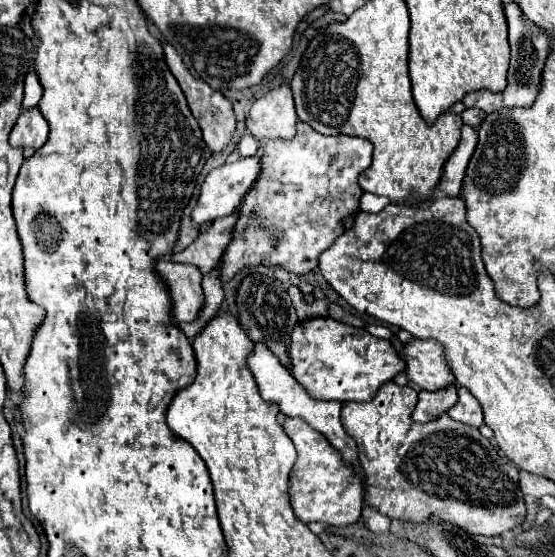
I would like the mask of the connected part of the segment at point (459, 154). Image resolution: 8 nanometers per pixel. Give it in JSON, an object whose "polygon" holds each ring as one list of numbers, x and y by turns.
{"polygon":[[464,125,462,127,462,139,458,143,458,147,454,149,454,153,446,159,444,167,442,167,442,181,438,181,440,191,444,191,450,197,458,197,462,191,462,177,466,173,466,165,474,153,474,147,478,143,478,135,474,127]]}

